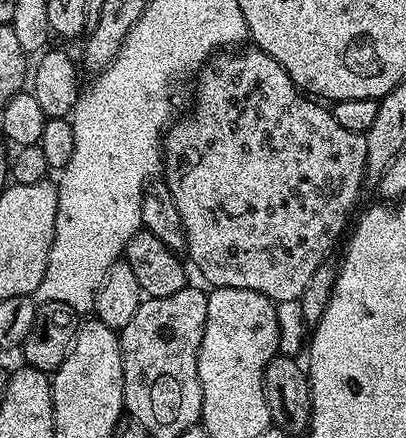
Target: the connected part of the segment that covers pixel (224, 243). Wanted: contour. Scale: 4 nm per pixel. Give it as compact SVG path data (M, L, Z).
M256 45L212 56L196 76L196 83L197 96L194 99L192 96L191 106L188 108L189 115L183 116L181 120L178 118L163 135L163 164L165 163L163 178L171 189L171 197L175 197L175 209L179 209L179 217L183 217L187 259L188 255L190 259L188 262L190 264L193 262L197 266L198 273L209 282L210 288L251 289L255 293L263 293L263 297L272 299L278 305L296 304L301 298L303 289L307 289L307 281L315 277L315 269L319 269L319 265L330 258L329 250L336 245L337 238L341 234L341 238L346 234L347 224L350 222L349 210L357 203L361 183L366 182L365 136L351 133L351 129L343 129L343 125L335 121L333 112L328 106L322 105L316 98L298 89L291 81L291 77L287 77L287 69L283 69L283 65L275 61L275 57L271 57L266 51L260 51Z

